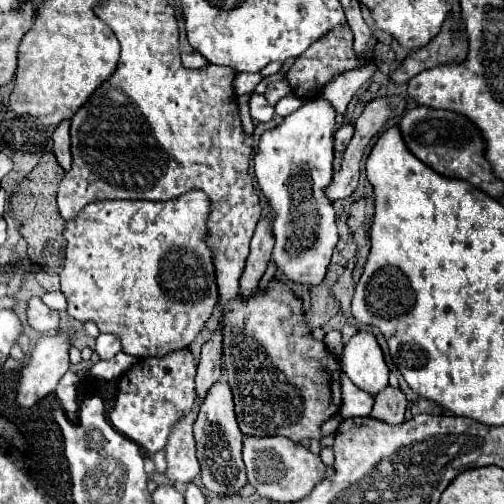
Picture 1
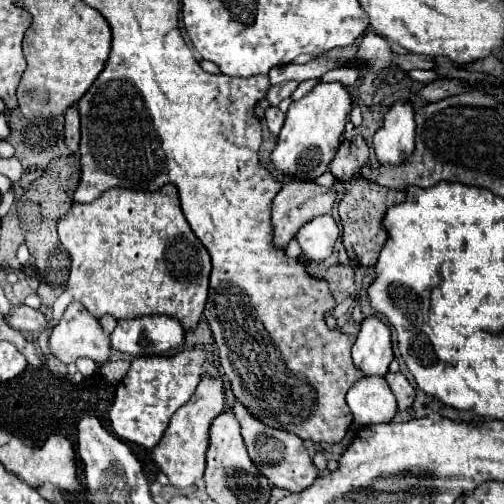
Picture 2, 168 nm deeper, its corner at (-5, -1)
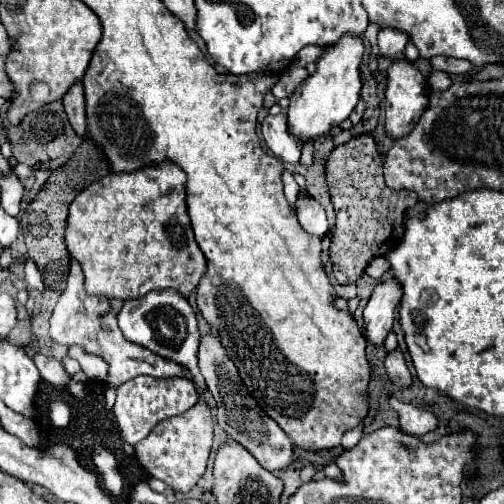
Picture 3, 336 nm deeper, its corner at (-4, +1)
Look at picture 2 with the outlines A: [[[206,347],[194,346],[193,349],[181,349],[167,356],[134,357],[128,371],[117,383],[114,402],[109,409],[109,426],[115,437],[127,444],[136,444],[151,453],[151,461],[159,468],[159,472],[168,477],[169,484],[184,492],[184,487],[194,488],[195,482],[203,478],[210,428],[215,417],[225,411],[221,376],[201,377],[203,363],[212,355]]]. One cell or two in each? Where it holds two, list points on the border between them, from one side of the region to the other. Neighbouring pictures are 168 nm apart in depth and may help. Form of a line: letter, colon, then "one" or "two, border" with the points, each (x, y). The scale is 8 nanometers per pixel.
A: two, border (201, 377), (189, 398), (171, 416), (159, 441), (149, 450)

